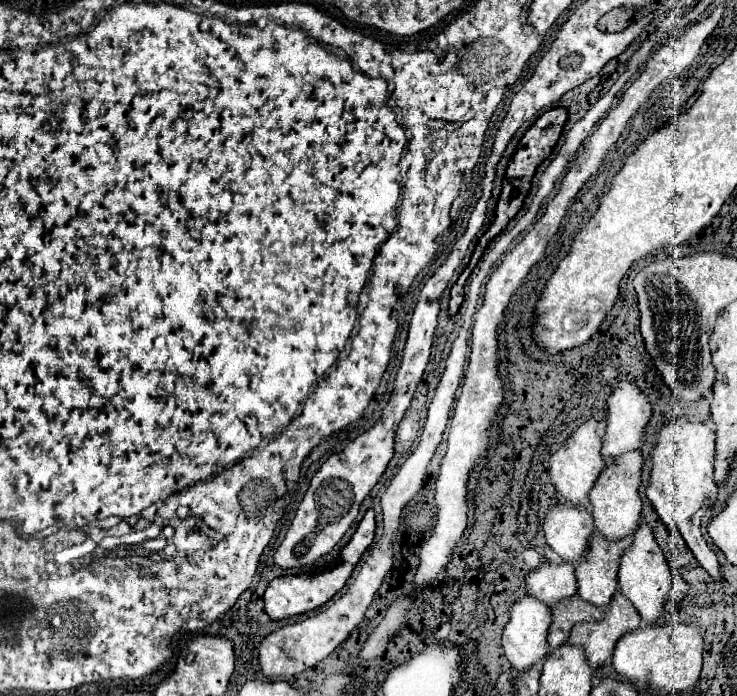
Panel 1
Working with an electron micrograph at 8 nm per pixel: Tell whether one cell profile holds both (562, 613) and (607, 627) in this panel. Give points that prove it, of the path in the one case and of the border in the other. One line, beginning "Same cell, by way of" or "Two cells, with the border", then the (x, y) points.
Two cells, with the border (569, 641), (570, 632), (577, 623), (584, 623), (585, 621), (595, 622), (598, 620), (602, 620), (605, 611)

